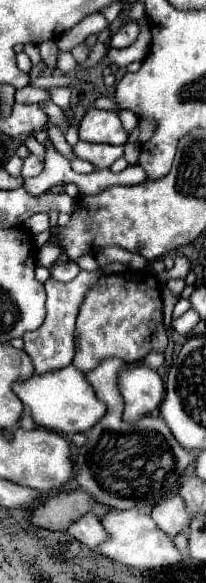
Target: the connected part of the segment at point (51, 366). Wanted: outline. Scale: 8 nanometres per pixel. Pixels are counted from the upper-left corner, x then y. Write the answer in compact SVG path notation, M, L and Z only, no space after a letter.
M95 270L95 272L79 272L77 278L73 278L71 282L57 282L53 278L49 278L45 282L45 290L47 290L47 316L41 328L27 332L23 336L25 342L25 352L33 362L33 368L37 374L49 372L49 370L57 370L57 368L65 368L71 364L73 356L75 356L75 318L79 314L79 308L83 304L83 298L87 296L87 292L97 286L99 278L103 276L103 270Z

